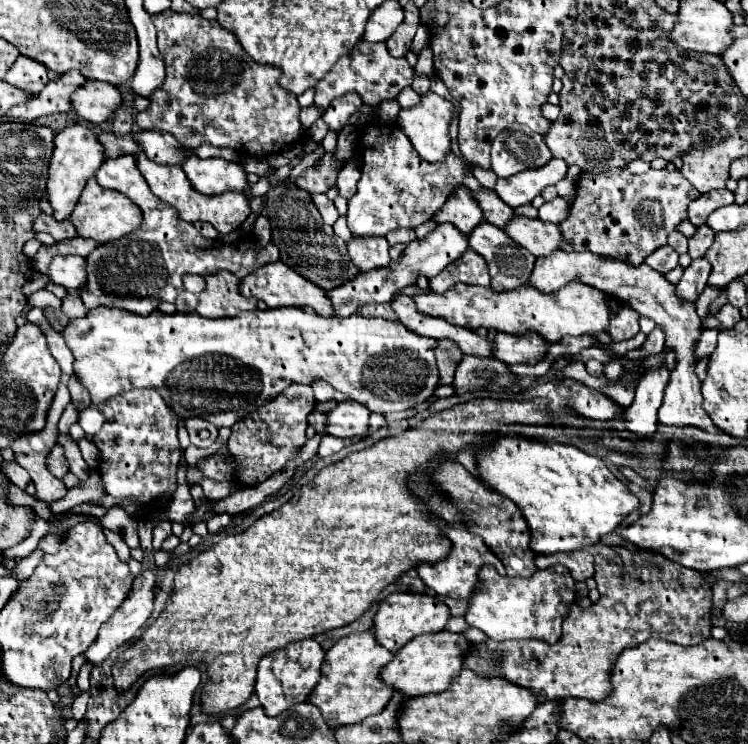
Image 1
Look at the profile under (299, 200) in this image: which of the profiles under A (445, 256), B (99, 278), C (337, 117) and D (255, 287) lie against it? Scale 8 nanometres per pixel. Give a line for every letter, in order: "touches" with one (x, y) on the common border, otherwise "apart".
A: touches (344, 283)
B: touches (276, 247)
C: apart
D: touches (302, 275)

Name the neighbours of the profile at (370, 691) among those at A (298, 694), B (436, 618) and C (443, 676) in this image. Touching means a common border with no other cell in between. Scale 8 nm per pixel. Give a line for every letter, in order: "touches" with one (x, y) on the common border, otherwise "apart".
A: touches (320, 675)
B: touches (380, 643)
C: touches (385, 680)

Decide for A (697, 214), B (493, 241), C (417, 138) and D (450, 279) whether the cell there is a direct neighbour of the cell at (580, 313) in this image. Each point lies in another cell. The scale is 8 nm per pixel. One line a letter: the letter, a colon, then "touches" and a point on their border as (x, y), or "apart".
A: apart
B: touches (506, 290)
C: apart
D: touches (458, 283)

